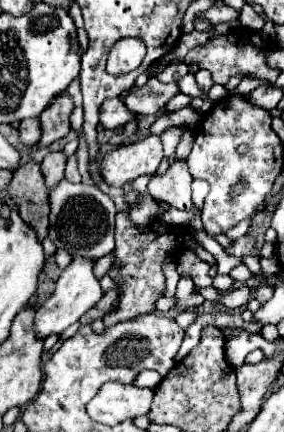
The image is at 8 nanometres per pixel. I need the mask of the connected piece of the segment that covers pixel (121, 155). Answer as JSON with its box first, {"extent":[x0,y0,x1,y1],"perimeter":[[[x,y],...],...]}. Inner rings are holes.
{"extent":[100,136,162,186],"perimeter":[[[146,136],[104,154],[100,160],[100,176],[110,186],[124,186],[138,176],[154,176],[162,158],[160,136]]]}

